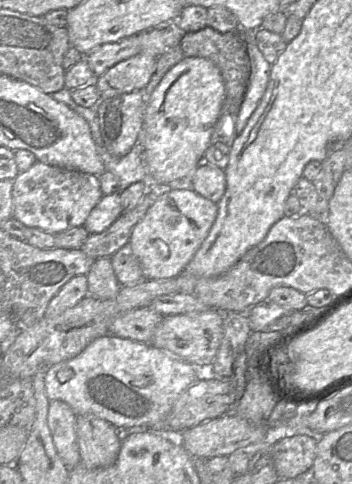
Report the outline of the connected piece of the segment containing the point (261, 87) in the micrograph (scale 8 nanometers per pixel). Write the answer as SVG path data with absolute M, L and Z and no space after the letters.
M244 32L248 55L251 63L251 75L249 86L239 109L236 132L237 136L243 131L249 118L256 110L262 99L270 76L271 64L269 64L259 50L254 32Z

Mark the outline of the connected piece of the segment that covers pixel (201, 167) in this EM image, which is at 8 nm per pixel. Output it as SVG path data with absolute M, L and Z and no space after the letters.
M199 161L193 173L192 183L197 194L218 203L226 190L225 171L205 161Z

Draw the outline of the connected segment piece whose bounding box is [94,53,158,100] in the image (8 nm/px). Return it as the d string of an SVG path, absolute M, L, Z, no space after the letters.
M141 53L115 64L95 78L94 83L100 93L100 100L143 91L155 71L157 58Z

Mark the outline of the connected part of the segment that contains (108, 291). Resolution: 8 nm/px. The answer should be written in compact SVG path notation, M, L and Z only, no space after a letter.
M109 257L98 258L87 273L88 295L102 300L113 298L121 288Z

